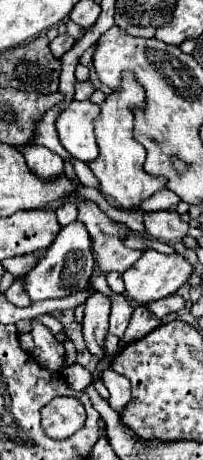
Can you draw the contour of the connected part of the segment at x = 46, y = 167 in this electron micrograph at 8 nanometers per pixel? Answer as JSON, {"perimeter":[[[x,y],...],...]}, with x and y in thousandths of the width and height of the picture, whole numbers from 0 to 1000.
{"perimeter":[[[148,313],[108,326],[108,335],[128,343],[148,374],[207,391],[246,396],[246,391],[296,387],[315,378],[315,348],[217,317],[158,317]]]}

